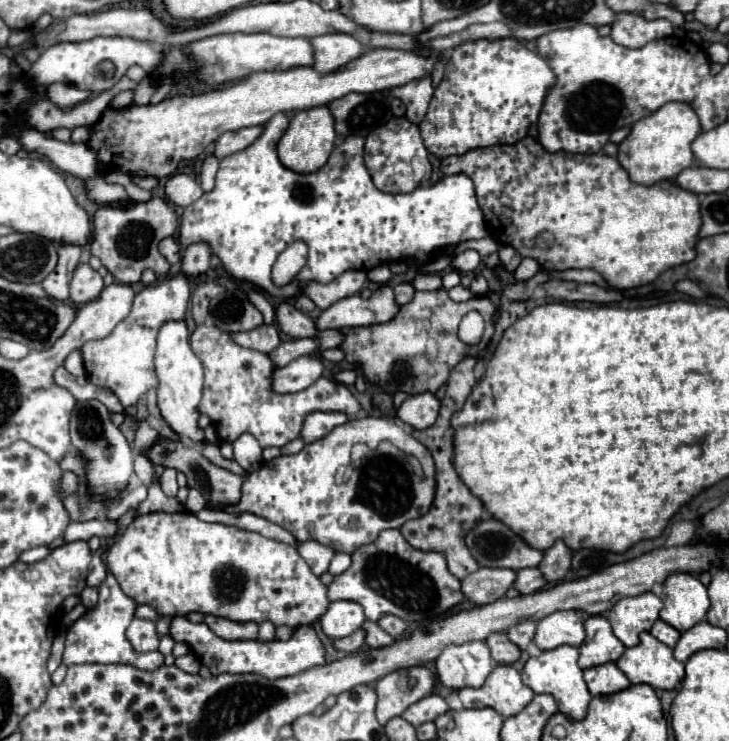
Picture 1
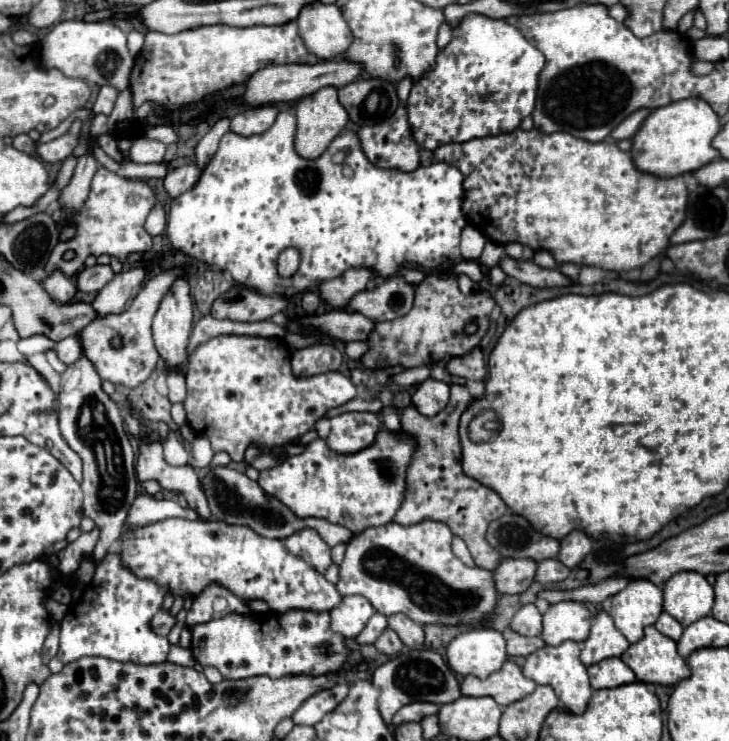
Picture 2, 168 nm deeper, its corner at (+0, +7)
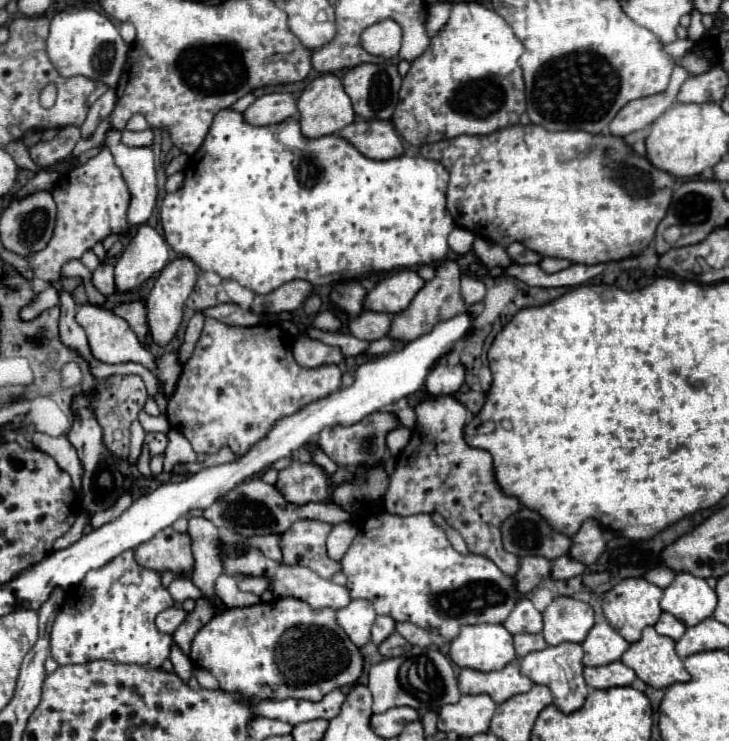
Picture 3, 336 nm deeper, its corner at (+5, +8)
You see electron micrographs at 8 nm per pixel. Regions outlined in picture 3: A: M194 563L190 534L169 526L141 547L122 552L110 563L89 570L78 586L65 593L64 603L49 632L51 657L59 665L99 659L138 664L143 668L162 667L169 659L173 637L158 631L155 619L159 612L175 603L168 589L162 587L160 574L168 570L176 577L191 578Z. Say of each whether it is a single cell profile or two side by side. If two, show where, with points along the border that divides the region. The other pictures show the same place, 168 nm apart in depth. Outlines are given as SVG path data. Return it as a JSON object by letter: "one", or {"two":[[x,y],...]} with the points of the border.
{"A":{"two":[[134,549],[134,559],[142,567],[147,567],[160,573]]}}

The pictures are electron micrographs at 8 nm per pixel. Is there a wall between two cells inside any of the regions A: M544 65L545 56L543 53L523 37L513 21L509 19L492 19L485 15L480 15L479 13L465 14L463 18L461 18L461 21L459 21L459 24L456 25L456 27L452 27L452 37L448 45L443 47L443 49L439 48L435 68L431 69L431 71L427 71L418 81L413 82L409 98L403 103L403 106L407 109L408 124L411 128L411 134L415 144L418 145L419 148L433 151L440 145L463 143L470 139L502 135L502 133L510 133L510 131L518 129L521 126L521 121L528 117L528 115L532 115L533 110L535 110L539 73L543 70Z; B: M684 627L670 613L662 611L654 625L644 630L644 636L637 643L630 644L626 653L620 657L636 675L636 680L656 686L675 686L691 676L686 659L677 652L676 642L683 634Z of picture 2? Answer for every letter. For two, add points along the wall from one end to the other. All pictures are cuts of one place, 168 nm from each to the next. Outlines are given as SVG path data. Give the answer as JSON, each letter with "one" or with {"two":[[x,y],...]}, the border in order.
{"A":"one","B":{"two":[[653,626],[664,634],[675,642]]}}

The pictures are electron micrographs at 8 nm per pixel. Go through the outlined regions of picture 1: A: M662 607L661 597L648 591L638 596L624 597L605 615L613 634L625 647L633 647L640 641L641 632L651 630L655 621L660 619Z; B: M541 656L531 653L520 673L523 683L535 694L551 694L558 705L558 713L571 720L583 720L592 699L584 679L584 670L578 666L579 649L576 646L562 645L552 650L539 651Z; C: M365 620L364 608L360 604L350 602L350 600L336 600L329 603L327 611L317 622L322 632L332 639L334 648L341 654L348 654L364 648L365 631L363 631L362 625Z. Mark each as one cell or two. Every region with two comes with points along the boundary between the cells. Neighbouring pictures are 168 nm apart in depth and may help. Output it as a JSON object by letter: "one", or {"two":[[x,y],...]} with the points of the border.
{"A":"one","B":"one","C":{"two":[[361,629],[356,629],[348,635],[332,639]]}}

